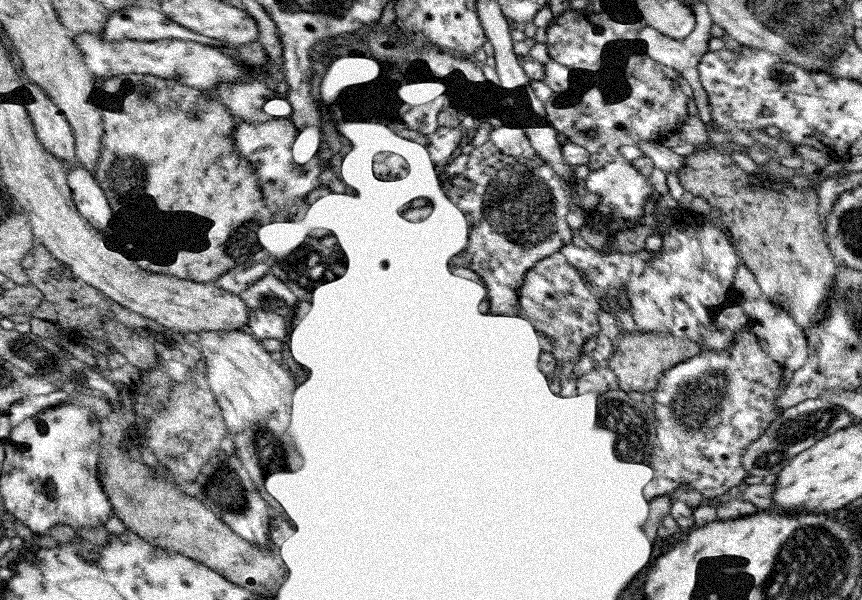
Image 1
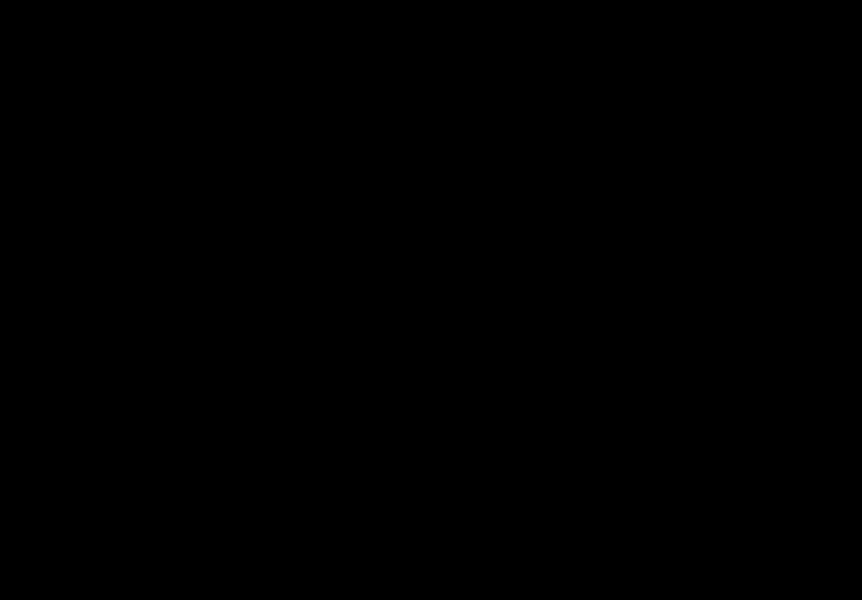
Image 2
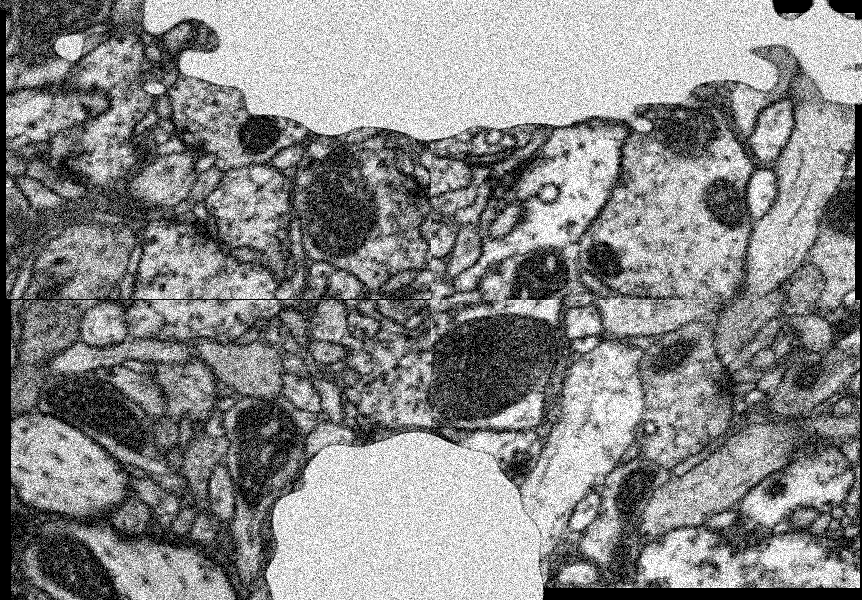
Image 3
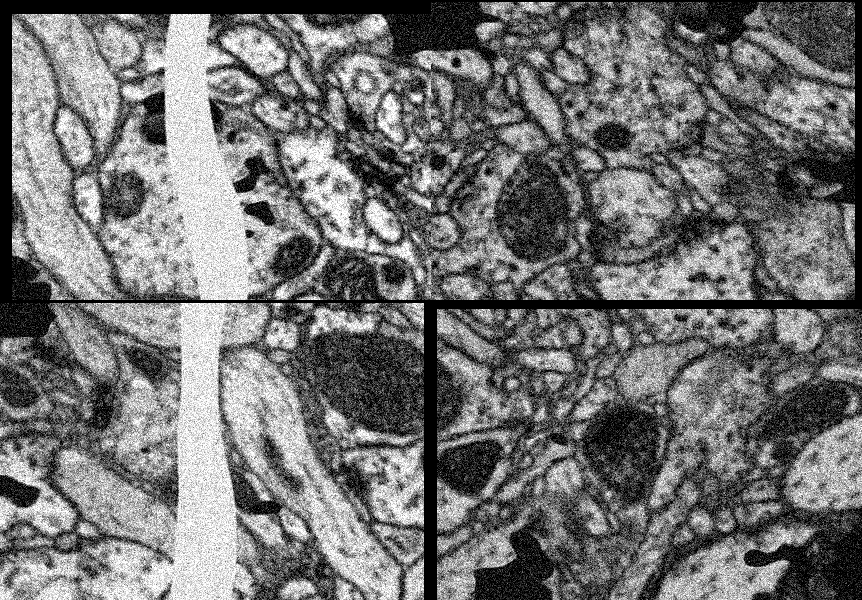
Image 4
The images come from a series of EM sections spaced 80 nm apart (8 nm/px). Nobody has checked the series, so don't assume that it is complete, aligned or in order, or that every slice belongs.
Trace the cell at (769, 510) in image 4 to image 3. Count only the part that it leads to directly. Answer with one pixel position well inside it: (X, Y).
(130, 520)

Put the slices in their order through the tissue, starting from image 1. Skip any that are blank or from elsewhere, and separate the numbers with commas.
1, 4, 3

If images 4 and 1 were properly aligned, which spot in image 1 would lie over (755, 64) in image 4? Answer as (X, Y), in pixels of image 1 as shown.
(742, 59)

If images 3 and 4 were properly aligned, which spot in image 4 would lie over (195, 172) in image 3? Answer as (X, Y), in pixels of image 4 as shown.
(686, 174)

